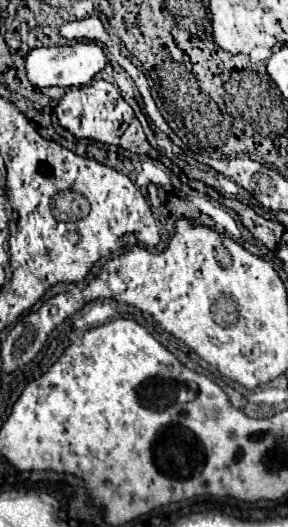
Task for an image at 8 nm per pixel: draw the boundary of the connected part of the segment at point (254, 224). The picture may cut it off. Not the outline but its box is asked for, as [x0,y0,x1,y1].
[222,200,272,248]

